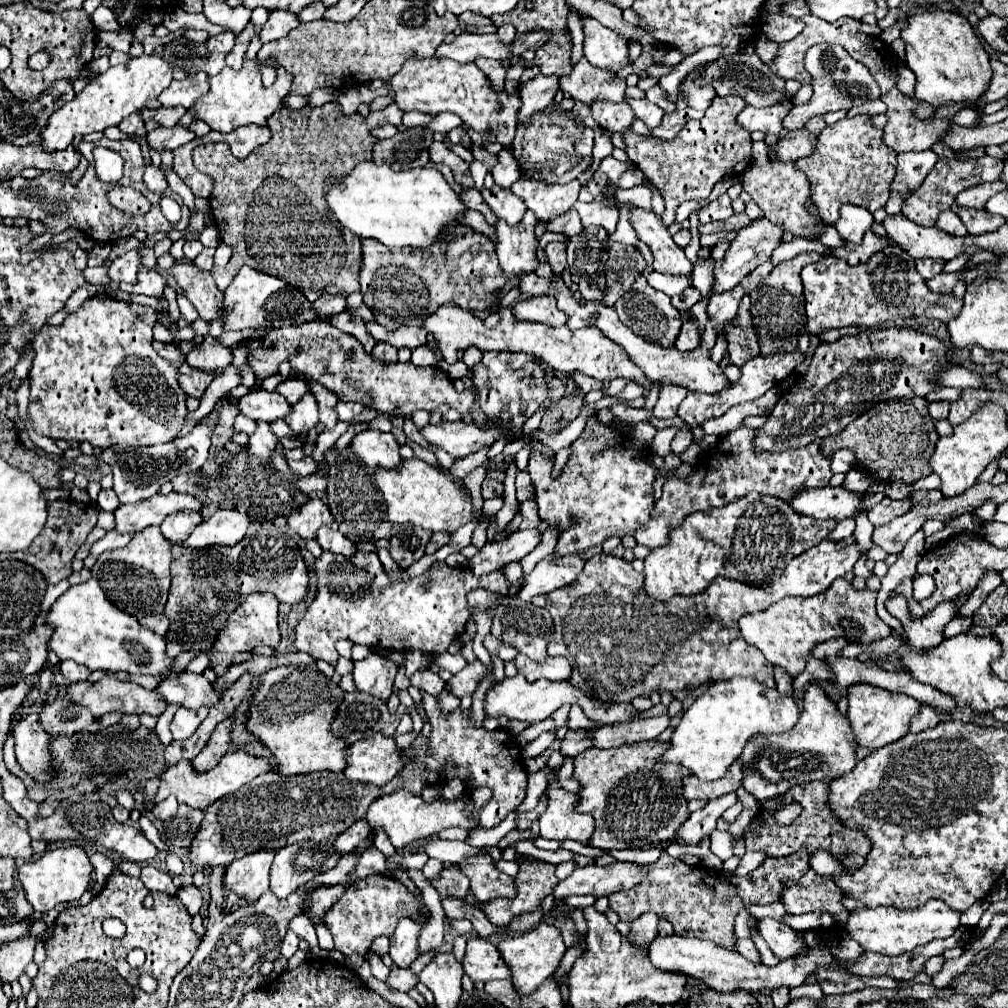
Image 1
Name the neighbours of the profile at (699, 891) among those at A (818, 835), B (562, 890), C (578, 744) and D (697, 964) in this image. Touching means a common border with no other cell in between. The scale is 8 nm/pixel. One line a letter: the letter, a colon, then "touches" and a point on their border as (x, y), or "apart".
A: touches (791, 853)
B: touches (631, 887)
C: apart
D: touches (706, 939)

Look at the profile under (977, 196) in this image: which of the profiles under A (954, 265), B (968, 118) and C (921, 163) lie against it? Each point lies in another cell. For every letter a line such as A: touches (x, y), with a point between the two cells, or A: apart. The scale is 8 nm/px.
A: apart
B: apart
C: apart

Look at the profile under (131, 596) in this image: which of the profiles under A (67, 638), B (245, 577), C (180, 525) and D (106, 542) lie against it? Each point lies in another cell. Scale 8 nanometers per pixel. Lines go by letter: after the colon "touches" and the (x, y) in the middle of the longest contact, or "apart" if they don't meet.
A: touches (110, 600)
B: touches (170, 577)
C: touches (164, 535)
D: touches (117, 547)

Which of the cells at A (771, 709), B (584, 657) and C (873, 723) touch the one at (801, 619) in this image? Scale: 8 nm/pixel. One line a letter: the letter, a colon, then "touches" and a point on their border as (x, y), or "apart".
A: apart
B: touches (768, 607)
C: apart

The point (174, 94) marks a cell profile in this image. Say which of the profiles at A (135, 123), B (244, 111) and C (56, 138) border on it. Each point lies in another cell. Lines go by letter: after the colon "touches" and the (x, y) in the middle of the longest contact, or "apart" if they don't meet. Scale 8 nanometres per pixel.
A: apart
B: touches (201, 95)
C: touches (165, 89)

